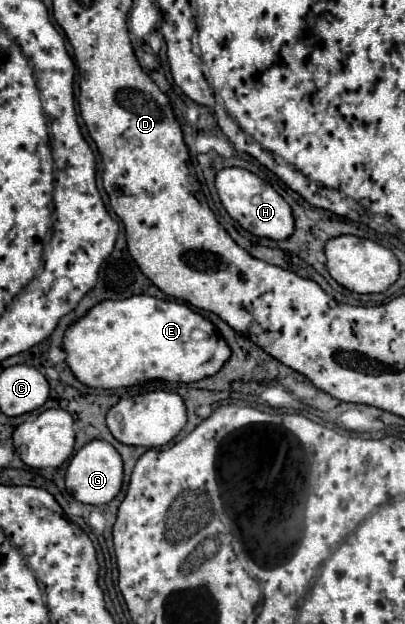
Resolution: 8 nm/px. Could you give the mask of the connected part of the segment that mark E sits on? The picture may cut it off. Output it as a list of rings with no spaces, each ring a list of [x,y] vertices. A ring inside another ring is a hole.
[[[150,295],[94,305],[66,329],[62,349],[76,379],[102,389],[132,387],[152,379],[192,383],[216,375],[230,357],[230,347],[208,319],[184,303]],[[194,331],[202,331],[204,339],[194,339]]]

